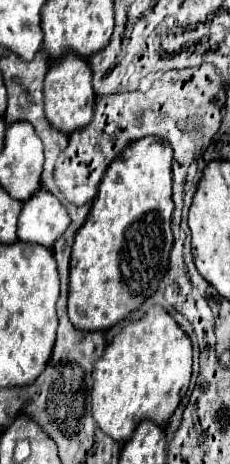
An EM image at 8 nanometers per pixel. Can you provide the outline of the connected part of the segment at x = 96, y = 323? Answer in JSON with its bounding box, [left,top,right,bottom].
[68,137,172,331]

